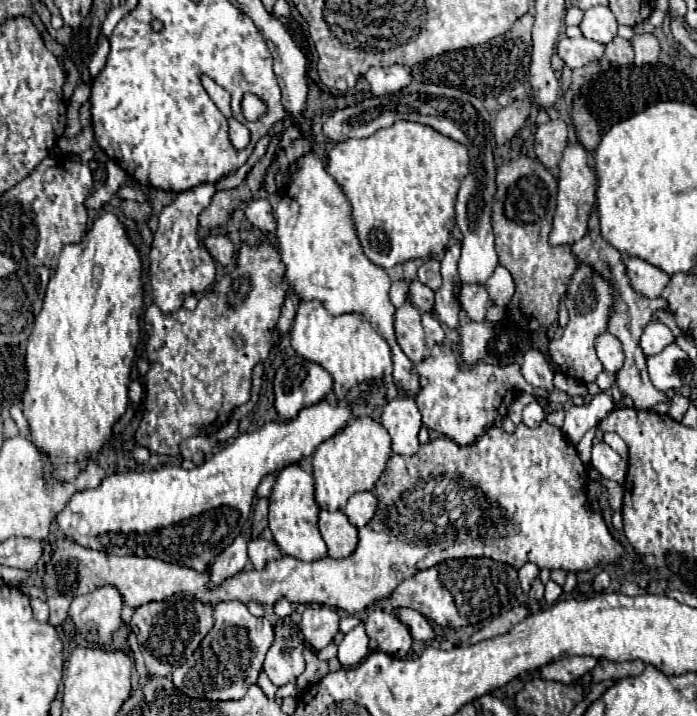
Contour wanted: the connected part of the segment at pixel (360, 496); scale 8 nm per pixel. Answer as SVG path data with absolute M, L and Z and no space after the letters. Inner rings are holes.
M356 492L348 498L348 504L344 506L344 514L356 528L364 526L374 516L374 510L376 510L376 496L372 492Z

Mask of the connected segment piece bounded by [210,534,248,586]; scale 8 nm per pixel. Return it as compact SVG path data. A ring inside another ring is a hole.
M246 534L236 536L236 540L216 558L216 562L210 568L210 586L218 586L226 578L234 576L236 572L244 570L248 564L248 554L246 554Z

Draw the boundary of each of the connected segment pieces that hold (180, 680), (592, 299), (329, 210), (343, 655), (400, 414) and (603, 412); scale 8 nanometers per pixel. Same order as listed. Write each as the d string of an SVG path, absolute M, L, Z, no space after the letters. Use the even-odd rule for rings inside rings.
M218 602L214 606L216 624L202 640L198 650L172 672L174 686L192 696L206 700L240 700L248 686L256 682L258 672L264 664L264 656L274 640L274 628L268 618L256 618L248 608L238 602Z
M580 264L578 272L574 272L570 286L568 286L568 292L566 292L566 306L568 306L570 320L568 320L562 336L550 340L548 352L550 352L552 362L566 376L572 376L572 378L582 380L584 384L590 384L602 372L602 364L594 352L594 338L606 330L610 306L612 306L612 288L590 266Z
M314 152L306 154L300 160L298 172L294 174L288 188L288 196L290 200L280 200L276 208L276 238L282 250L282 262L286 264L286 278L292 290L302 300L320 300L324 308L334 316L346 312L364 314L392 348L394 382L406 388L408 396L418 394L420 386L414 362L406 358L394 338L392 322L396 308L388 300L390 278L384 268L372 264L364 256L350 220L350 204Z
M364 623L358 624L352 632L348 632L338 646L338 660L342 666L356 666L364 662L368 656L368 636Z
M396 396L382 412L382 426L392 436L392 450L402 456L418 452L418 430L422 426L414 398Z
M600 392L596 394L588 404L584 406L570 406L568 408L568 414L566 414L566 420L564 420L564 426L562 426L562 432L564 432L564 438L578 446L582 436L592 428L596 426L604 416L608 416L608 412L612 412L614 408L614 402L608 394Z

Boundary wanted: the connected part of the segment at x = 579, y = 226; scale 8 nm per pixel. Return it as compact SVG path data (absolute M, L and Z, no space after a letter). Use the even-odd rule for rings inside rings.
M570 144L564 150L560 160L560 174L558 174L558 206L554 214L554 228L550 232L550 244L574 244L586 234L586 222L590 210L596 200L596 174L588 164L588 154L582 144Z

